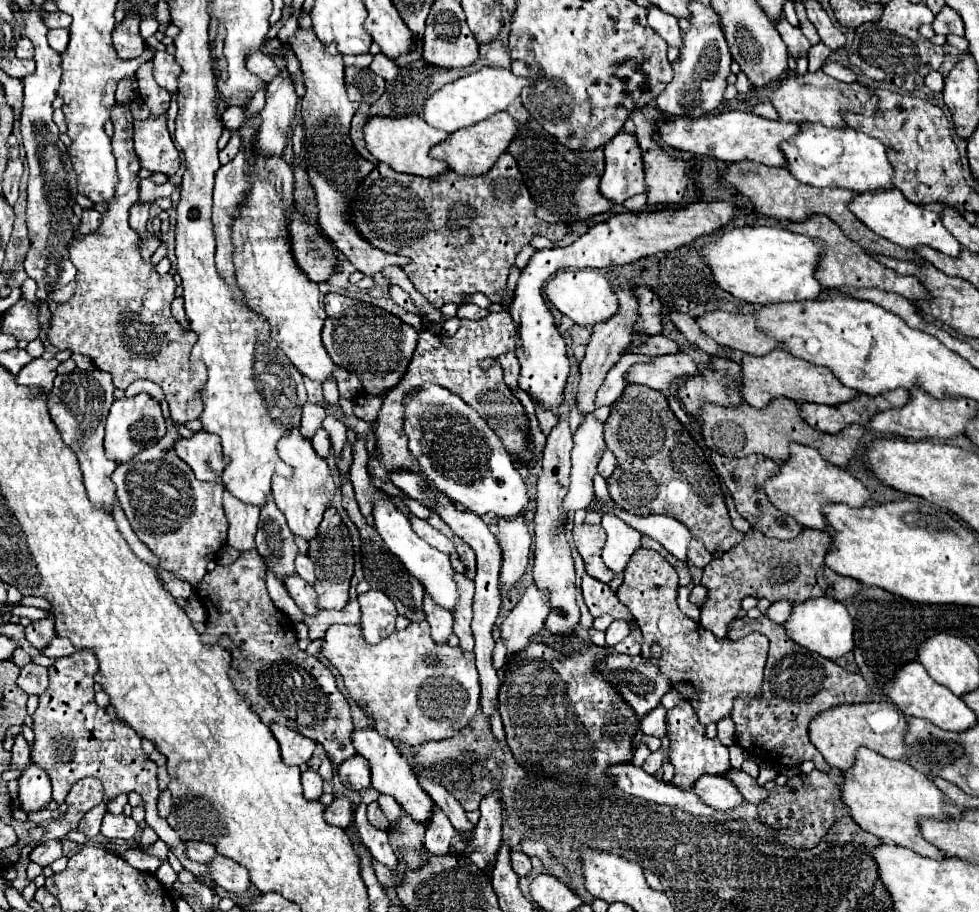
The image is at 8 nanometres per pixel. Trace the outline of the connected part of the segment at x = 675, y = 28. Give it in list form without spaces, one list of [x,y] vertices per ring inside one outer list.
[[[650,6],[648,8],[648,24],[652,26],[652,30],[656,30],[656,34],[660,34],[668,42],[668,46],[682,48],[684,40],[680,36],[678,18],[664,14],[662,10],[656,10],[656,6]]]

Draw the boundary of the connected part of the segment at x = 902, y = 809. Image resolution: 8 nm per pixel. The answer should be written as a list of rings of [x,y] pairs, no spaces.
[[[860,748],[856,752],[856,766],[844,774],[842,802],[850,808],[850,816],[856,820],[856,824],[862,830],[878,836],[882,842],[900,844],[928,858],[946,858],[936,846],[922,838],[920,820],[950,818],[944,810],[948,798],[926,774],[918,772],[908,762],[888,760],[870,748]]]

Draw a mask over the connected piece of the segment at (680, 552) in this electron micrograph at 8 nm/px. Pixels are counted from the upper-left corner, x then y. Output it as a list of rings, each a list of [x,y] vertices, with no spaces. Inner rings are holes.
[[[596,498],[592,500],[592,504],[588,508],[596,510],[596,512],[602,512],[602,508],[612,510],[616,516],[620,516],[634,530],[658,540],[674,558],[678,558],[680,562],[688,562],[686,552],[688,552],[688,544],[692,540],[692,534],[676,518],[672,518],[672,516],[634,516],[634,514],[628,514],[628,512],[616,508],[616,504],[604,506],[604,504],[596,502]]]

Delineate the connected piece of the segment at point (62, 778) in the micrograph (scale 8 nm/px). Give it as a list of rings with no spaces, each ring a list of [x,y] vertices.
[[[80,648],[70,656],[56,658],[56,662],[48,668],[50,684],[44,694],[40,694],[40,704],[34,712],[34,748],[32,748],[32,762],[38,764],[48,772],[52,778],[52,798],[56,802],[64,802],[70,788],[86,776],[102,778],[104,786],[104,800],[90,810],[90,816],[82,820],[78,826],[80,832],[84,832],[88,838],[98,836],[102,816],[106,814],[106,804],[116,798],[118,794],[130,794],[138,792],[144,798],[145,821],[156,830],[160,840],[164,840],[170,850],[176,854],[180,864],[192,872],[194,876],[202,878],[202,884],[216,888],[218,884],[212,880],[208,866],[198,864],[186,856],[186,846],[180,840],[180,836],[168,826],[166,820],[158,818],[157,800],[160,790],[156,782],[156,770],[158,766],[144,754],[140,736],[124,726],[120,720],[108,720],[108,714],[100,710],[100,706],[94,702],[94,674],[98,670],[96,656],[90,648]]]

